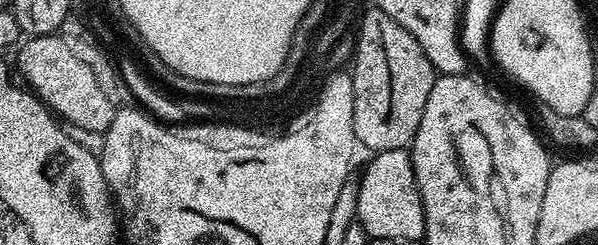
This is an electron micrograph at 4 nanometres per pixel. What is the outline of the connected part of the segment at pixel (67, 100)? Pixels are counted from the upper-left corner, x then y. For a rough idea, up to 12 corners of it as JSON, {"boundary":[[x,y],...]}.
{"boundary":[[61,34],[29,36],[17,68],[66,125],[104,134],[115,109]]}

